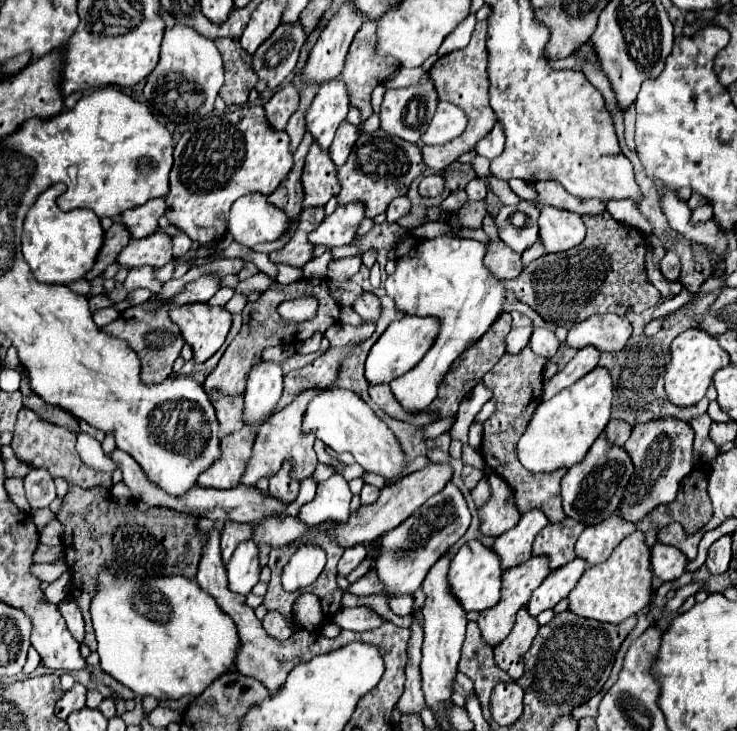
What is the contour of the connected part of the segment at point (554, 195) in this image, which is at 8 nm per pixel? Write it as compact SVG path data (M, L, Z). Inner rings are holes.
M535 182L535 188L539 192L537 202L557 206L575 214L603 214L605 204L601 200L581 200L573 194L569 194L559 182Z

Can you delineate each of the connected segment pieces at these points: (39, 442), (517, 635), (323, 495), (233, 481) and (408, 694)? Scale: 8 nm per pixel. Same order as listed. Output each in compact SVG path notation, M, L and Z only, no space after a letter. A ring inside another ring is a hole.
M29 408L19 410L11 448L13 448L15 456L21 462L31 464L35 468L45 468L53 478L63 478L71 486L81 486L81 488L93 488L97 484L109 484L109 488L113 486L111 484L111 474L93 472L81 462L81 458L79 458L79 454L75 450L75 432L71 432L65 426L59 426L59 424L53 424L53 422L47 422L47 420L39 418Z
M523 606L517 612L517 622L515 622L513 630L509 632L509 636L501 644L495 646L495 662L497 662L497 666L503 668L515 680L523 676L521 656L529 650L537 630L539 630L537 620Z
M335 474L317 486L317 496L301 506L299 516L309 526L321 524L325 520L345 522L349 516L351 496L353 494L349 490L349 482L343 476Z
M245 428L221 438L221 460L209 468L209 472L201 474L197 480L203 488L235 488L241 484L245 466L251 458L251 446L255 436L249 436Z
M413 622L411 626L411 640L409 640L409 662L405 668L405 692L397 702L397 710L401 714L419 714L425 708L425 696L421 690L421 644L423 644L423 630Z

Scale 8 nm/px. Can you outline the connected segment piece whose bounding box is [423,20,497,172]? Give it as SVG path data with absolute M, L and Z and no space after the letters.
M481 20L481 22L477 22L475 32L471 36L471 42L465 48L441 56L433 64L433 68L429 70L429 78L433 80L433 86L437 90L439 100L447 100L447 102L453 102L455 106L459 106L467 114L467 120L469 120L465 132L459 138L445 142L445 144L439 144L439 146L423 146L425 164L437 172L447 168L461 154L475 148L475 144L481 138L485 138L497 122L497 116L495 116L493 108L489 106L489 74L487 74L489 52L485 46L485 38L487 38L487 20Z

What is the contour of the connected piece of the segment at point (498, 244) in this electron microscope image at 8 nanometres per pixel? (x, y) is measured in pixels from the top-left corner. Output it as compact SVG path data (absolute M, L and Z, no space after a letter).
M485 216L483 230L489 236L487 254L485 254L485 268L499 280L509 280L509 278L517 276L523 270L521 254L513 252L511 248L507 248L505 242L499 240L497 226L491 216Z

